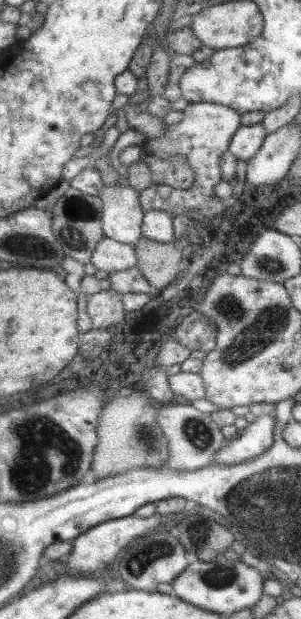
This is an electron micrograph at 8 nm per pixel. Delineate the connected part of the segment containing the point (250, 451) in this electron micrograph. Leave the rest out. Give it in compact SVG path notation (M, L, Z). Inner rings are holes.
M266 413L256 417L252 423L248 423L237 435L231 437L227 447L221 447L214 453L213 465L237 465L248 459L257 457L267 451L272 440L272 429L275 419L272 413Z

